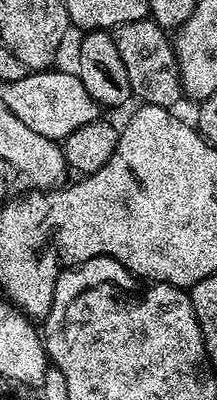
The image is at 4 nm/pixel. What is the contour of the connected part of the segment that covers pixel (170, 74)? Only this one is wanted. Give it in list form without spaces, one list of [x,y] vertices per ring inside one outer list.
[[[144,19],[118,25],[113,31],[117,47],[121,51],[121,63],[129,74],[132,94],[144,105],[156,105],[162,109],[171,109],[185,94],[179,64],[172,38],[155,21]]]

